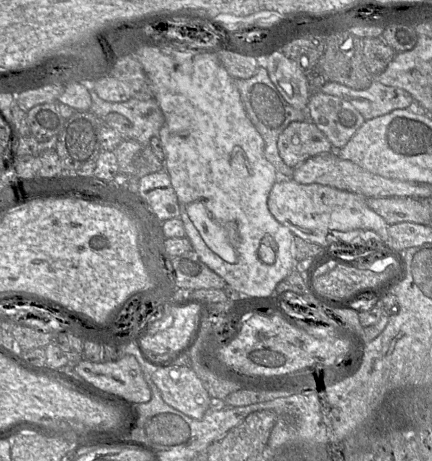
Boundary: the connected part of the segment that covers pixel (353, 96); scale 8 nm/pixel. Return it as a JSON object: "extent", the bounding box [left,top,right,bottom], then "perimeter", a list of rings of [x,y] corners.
{"extent":[320,79,415,120],"perimeter":[[[376,79],[364,90],[355,90],[327,81],[321,87],[320,92],[349,102],[365,120],[386,115],[394,110],[415,108],[414,99],[408,92],[400,88],[385,86]]]}

